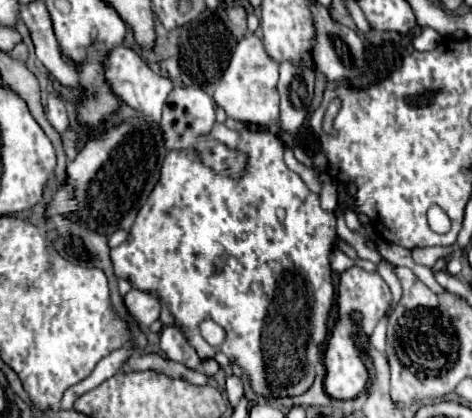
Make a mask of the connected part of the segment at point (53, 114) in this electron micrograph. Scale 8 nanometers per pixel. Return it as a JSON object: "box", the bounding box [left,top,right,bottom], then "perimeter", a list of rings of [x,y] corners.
{"box":[46,93,70,133],"perimeter":[[[54,93],[48,97],[48,109],[46,109],[46,117],[52,123],[52,127],[58,133],[64,133],[70,127],[70,119],[68,119],[68,111],[66,111],[66,103]]]}

